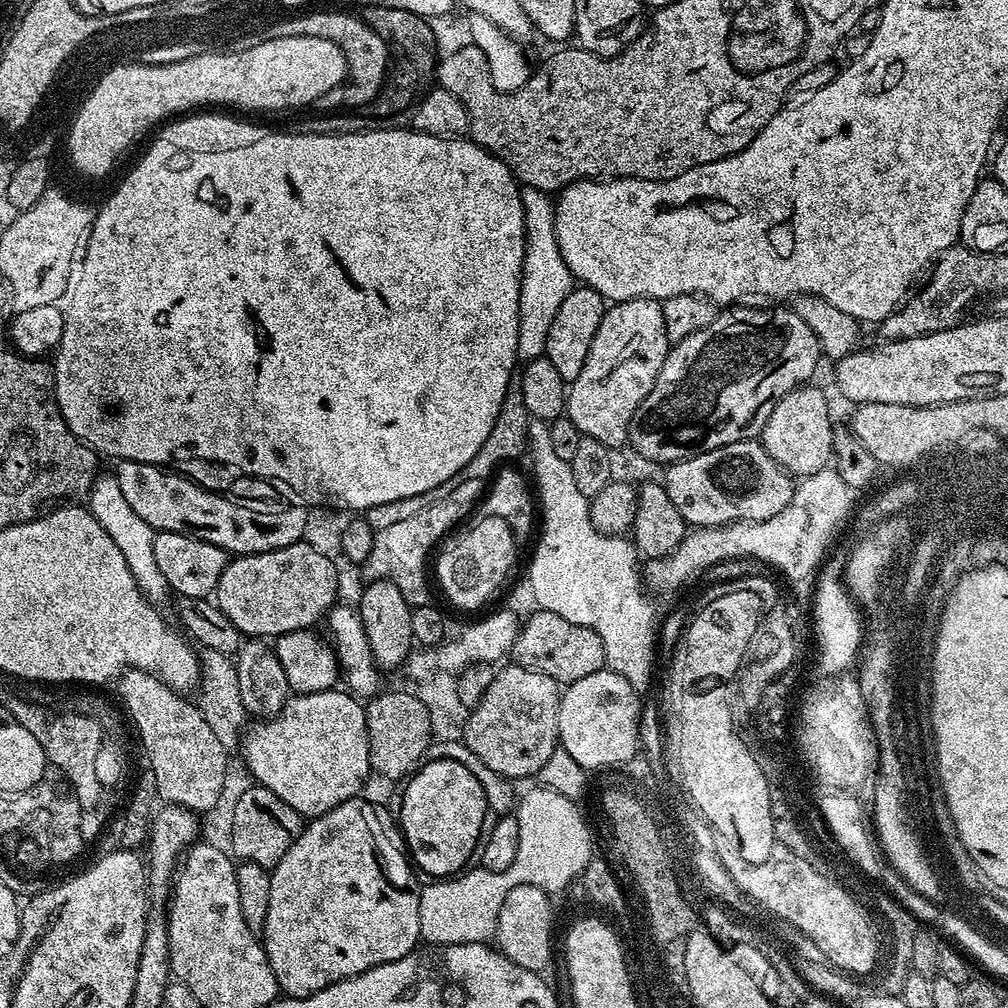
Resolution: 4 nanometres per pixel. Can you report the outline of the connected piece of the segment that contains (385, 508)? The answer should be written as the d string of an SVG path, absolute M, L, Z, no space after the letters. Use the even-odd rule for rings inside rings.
M515 372L510 378L510 385L506 390L506 396L503 398L502 410L498 412L498 418L495 419L493 430L490 430L490 435L486 438L486 442L475 454L474 458L470 458L466 462L466 466L462 470L454 474L452 478L448 478L446 482L442 482L440 486L436 486L433 490L428 490L423 494L416 494L411 498L402 498L393 502L386 502L379 506L370 507L364 513L364 519L367 524L376 532L381 532L387 527L394 526L395 523L402 522L403 519L412 518L421 510L426 510L426 506L432 506L436 502L440 502L447 495L454 492L455 487L462 486L465 482L470 482L471 479L479 479L487 481L503 464L514 462L516 458L527 451L528 442L528 424L531 417L526 410L525 402L522 397L521 376Z

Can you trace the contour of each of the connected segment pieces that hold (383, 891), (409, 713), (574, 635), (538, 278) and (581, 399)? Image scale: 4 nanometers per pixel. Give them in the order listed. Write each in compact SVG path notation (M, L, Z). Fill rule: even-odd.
M363 798L347 800L334 810L326 814L309 819L304 825L299 838L282 854L282 858L271 869L270 878L270 907L266 909L266 922L262 933L264 953L274 970L274 978L278 982L281 993L285 997L314 996L318 990L326 990L326 986L334 986L346 978L354 978L374 966L382 966L386 962L394 962L406 954L410 954L421 943L420 938L420 888L416 884L417 873L410 863L409 853L406 851L404 837L397 821L389 809L382 805L375 805Z
M412 690L410 692L381 691L379 696L371 697L367 701L364 713L372 772L393 782L411 777L428 744L434 740L430 714L419 700L417 693Z
M543 610L533 611L533 616L521 623L520 632L514 638L510 656L522 668L532 668L535 672L546 674L561 686L578 682L589 674L605 671L604 647L602 638L586 626L566 622L559 614Z
M521 187L520 197L524 207L524 261L520 279L520 297L518 298L518 350L521 361L536 360L546 350L546 334L566 294L574 287L574 277L562 250L558 250L556 237L556 205L549 193L537 188Z
M634 298L605 307L598 334L590 342L586 366L582 374L570 381L566 392L566 415L581 436L602 442L610 450L628 444L628 427L638 406L650 394L658 374L668 357L670 341L662 318L663 303L658 300Z

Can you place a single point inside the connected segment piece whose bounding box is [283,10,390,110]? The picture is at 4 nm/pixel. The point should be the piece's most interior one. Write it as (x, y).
(368, 55)

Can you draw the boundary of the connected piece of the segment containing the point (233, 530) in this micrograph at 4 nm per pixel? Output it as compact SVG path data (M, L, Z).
M121 460L115 466L114 475L126 502L130 502L134 514L143 518L156 532L193 536L236 556L278 550L282 546L299 544L303 539L309 512L300 509L279 514L249 511L231 504L227 495L207 492L202 485L176 472L168 472L172 470L159 464Z

